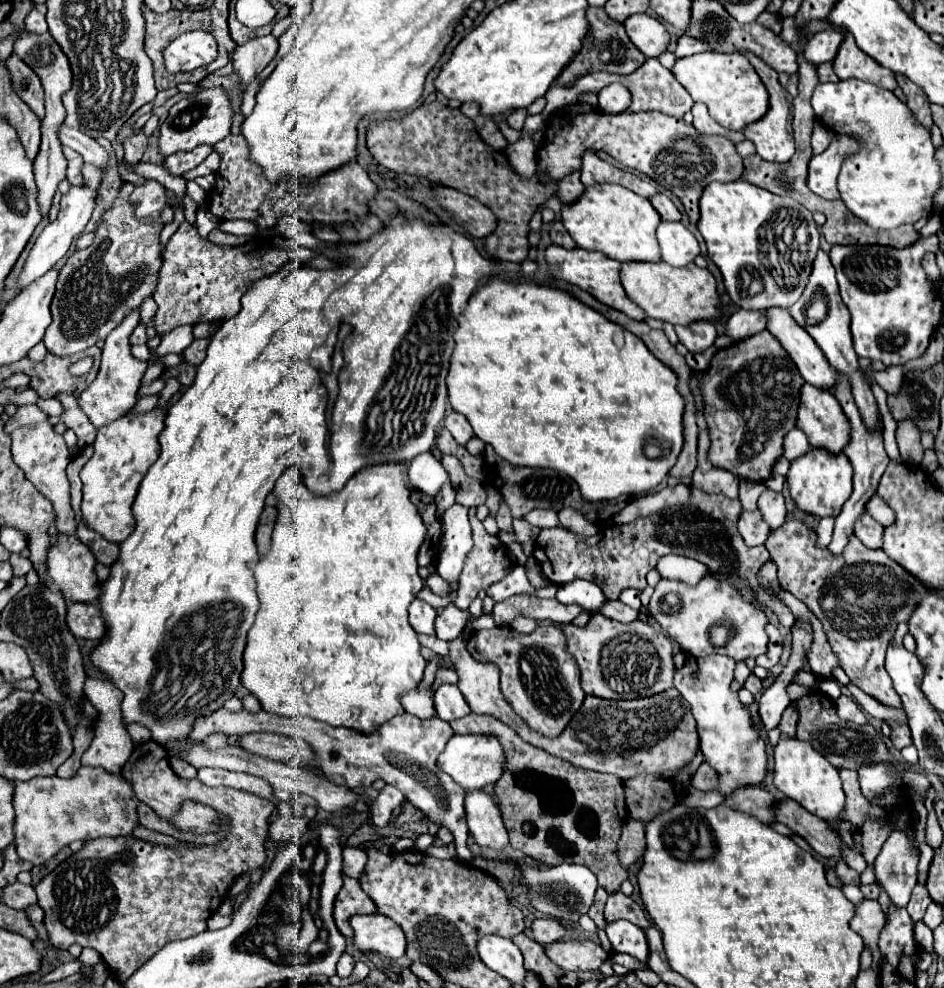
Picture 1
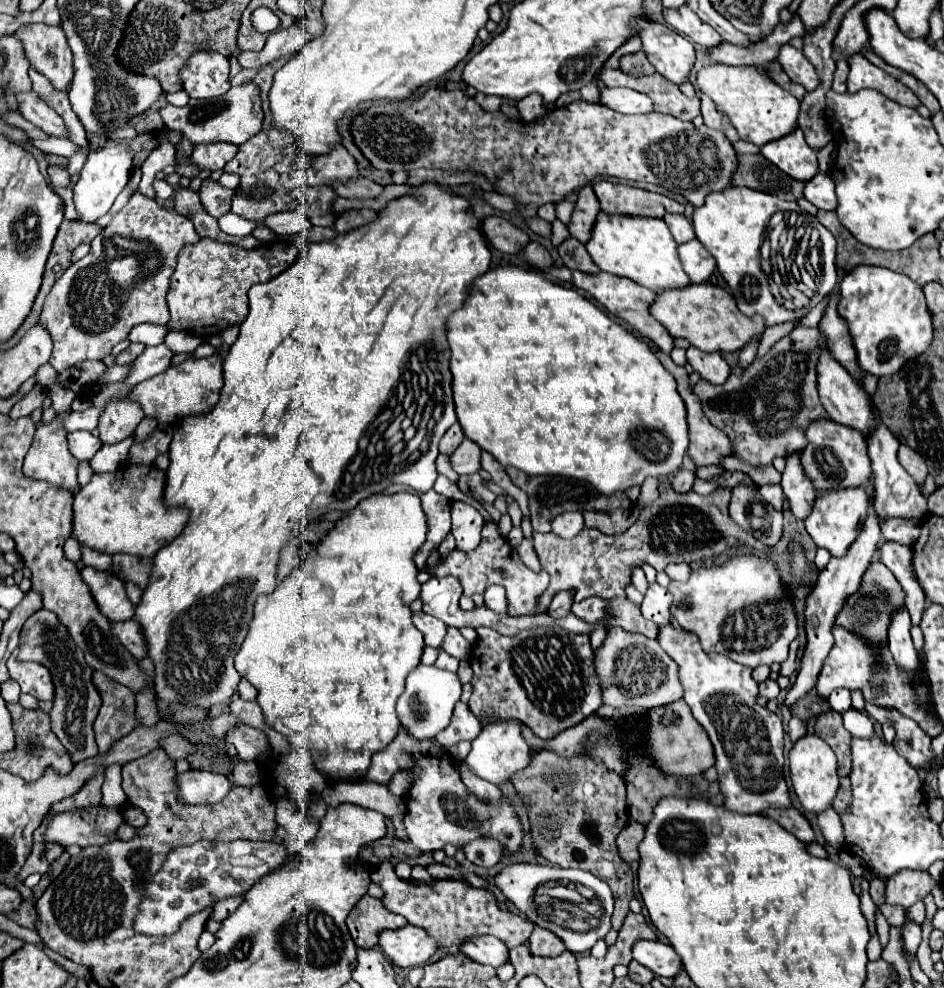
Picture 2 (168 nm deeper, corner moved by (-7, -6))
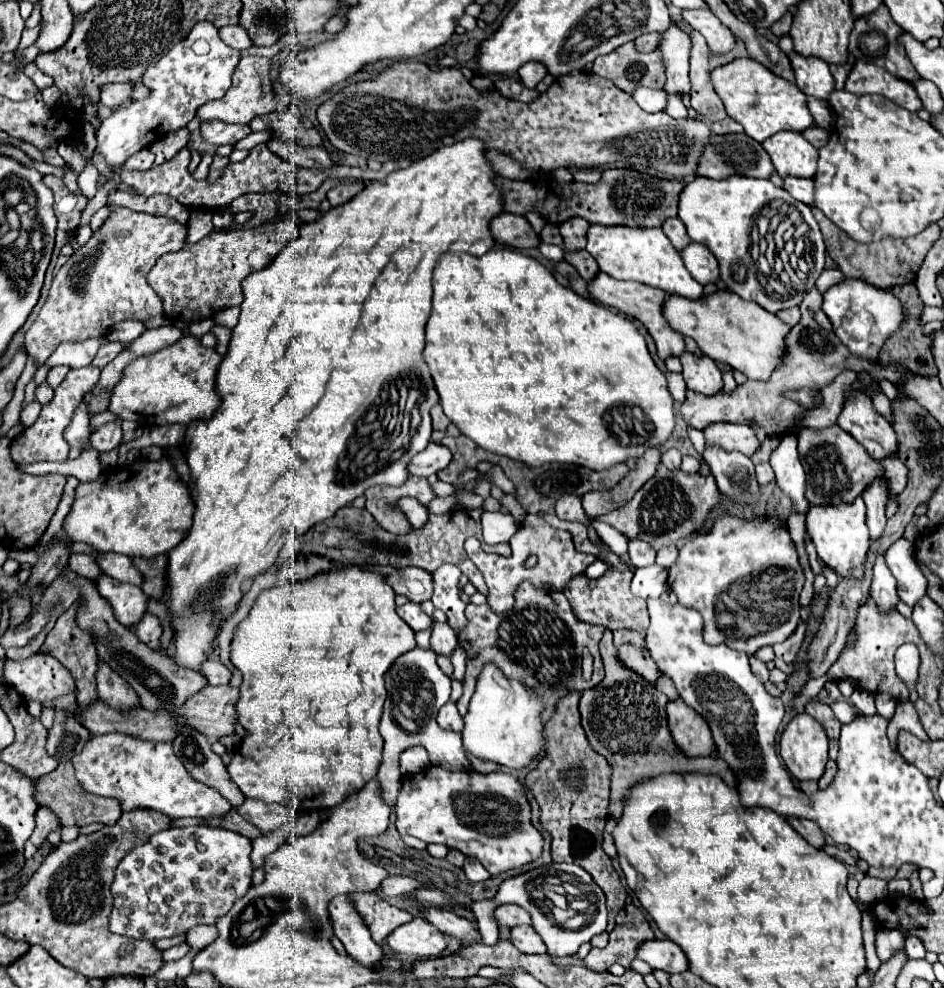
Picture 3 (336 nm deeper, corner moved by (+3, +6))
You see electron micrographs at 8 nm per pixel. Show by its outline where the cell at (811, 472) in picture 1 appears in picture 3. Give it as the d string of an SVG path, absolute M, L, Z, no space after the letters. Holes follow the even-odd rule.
M856 497L852 503L838 505L812 505L806 513L806 531L816 545L818 557L830 565L838 575L862 577L862 563L868 553L868 527L864 523L864 501Z

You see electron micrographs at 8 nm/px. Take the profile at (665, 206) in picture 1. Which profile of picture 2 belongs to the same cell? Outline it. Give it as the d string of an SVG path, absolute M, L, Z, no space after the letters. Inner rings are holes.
M672 213L672 215L664 217L664 221L666 221L670 233L674 235L676 243L686 243L686 241L696 239L696 237L694 237L694 229L692 229L690 221L688 221L684 215L674 215L674 213Z

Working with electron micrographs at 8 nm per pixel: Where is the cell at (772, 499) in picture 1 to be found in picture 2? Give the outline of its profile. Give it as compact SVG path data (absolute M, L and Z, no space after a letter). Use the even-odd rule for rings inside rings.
M762 485L760 487L760 495L764 497L764 501L768 501L770 505L774 505L778 511L782 511L784 493L782 493L780 485Z

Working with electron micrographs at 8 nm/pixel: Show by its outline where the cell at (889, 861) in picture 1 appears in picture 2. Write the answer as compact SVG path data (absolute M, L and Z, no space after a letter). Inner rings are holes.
M906 921L904 923L904 951L906 951L906 959L908 961L914 961L916 959L916 951L918 951L920 941L922 941L920 925Z

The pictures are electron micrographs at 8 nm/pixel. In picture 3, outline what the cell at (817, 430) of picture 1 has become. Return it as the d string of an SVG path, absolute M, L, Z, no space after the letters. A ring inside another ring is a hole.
M838 425L826 427L826 429L800 429L798 437L798 453L800 461L806 469L808 479L808 491L806 497L810 505L828 505L838 501L854 501L854 497L862 495L862 491L868 487L868 483L882 475L882 467L878 461L874 461L850 433L840 429Z

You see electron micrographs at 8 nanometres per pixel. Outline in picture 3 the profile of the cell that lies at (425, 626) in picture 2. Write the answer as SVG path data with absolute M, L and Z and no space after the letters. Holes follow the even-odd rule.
M408 601L406 605L398 607L396 611L398 611L398 615L400 615L414 631L424 631L424 629L430 629L430 625L432 625L432 619L420 609L418 603Z

